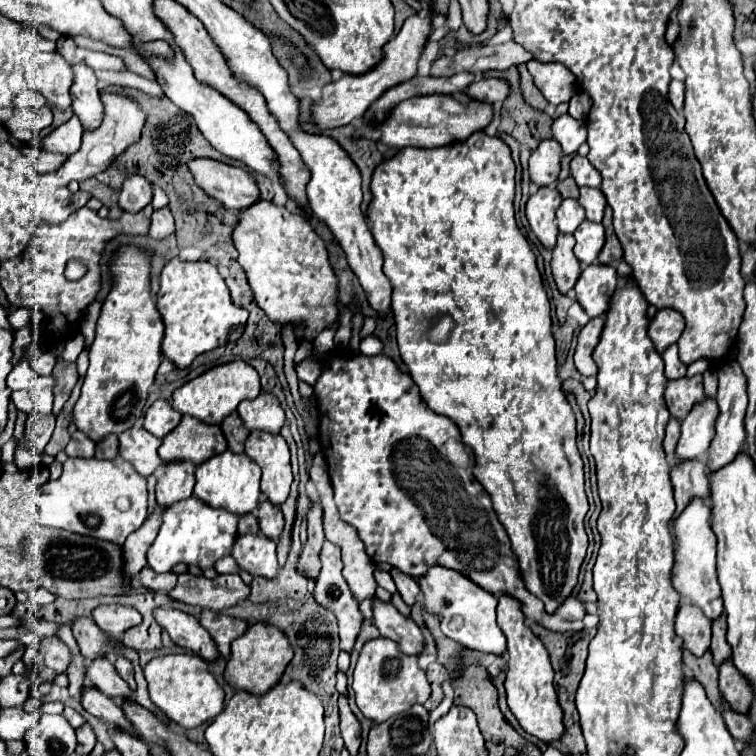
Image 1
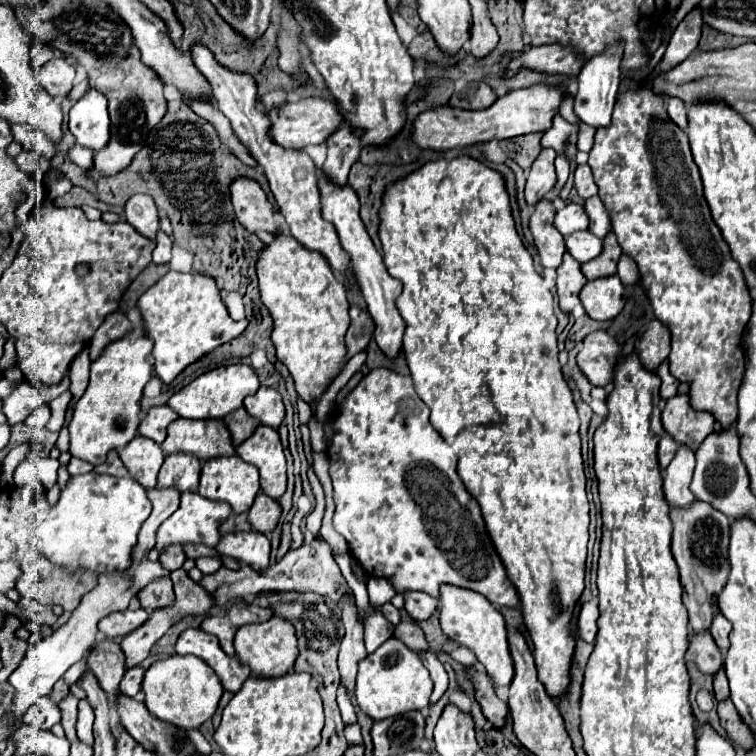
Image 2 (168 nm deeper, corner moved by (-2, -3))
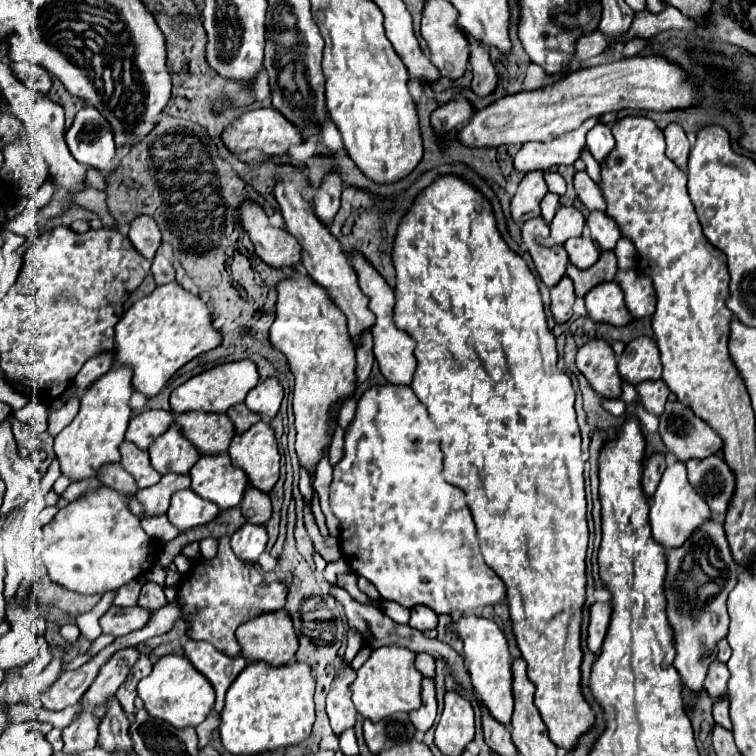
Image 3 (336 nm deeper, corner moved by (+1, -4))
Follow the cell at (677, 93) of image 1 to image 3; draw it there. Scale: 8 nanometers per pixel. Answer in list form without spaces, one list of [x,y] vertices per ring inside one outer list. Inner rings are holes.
[[[670,124],[664,130],[666,138],[666,156],[682,170],[686,170],[688,164],[688,154],[690,154],[690,142],[684,134],[684,130],[678,124]]]

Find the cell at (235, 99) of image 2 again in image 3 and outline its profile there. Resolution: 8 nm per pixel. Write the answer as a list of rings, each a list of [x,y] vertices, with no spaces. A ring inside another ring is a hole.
[[[278,166],[278,170],[282,174],[282,180],[278,180],[278,184],[276,184],[276,200],[280,204],[280,212],[284,216],[286,230],[302,246],[302,264],[304,264],[308,276],[328,292],[328,298],[336,306],[340,306],[340,310],[348,318],[348,332],[352,336],[352,342],[358,344],[360,336],[366,330],[370,330],[372,324],[374,324],[374,316],[368,310],[368,296],[360,290],[356,270],[352,268],[348,256],[342,252],[340,242],[330,236],[330,230],[316,218],[310,204],[302,198],[300,190],[306,184],[306,172],[302,172],[298,168],[292,168],[292,166]]]

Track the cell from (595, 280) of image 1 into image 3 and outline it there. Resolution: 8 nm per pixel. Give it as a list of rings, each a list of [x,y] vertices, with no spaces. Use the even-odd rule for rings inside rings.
[[[616,282],[598,284],[584,296],[588,316],[594,322],[606,322],[612,326],[626,326],[634,320],[624,304],[624,292]]]

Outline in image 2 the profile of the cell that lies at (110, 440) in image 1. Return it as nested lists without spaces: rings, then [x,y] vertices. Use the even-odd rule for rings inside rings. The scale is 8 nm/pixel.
[[[111,451],[111,453],[107,455],[107,461],[105,461],[103,465],[97,465],[97,467],[95,467],[95,471],[97,471],[97,473],[115,475],[115,477],[125,477],[125,475],[127,475],[127,469],[125,469],[123,461],[119,459],[117,451]]]

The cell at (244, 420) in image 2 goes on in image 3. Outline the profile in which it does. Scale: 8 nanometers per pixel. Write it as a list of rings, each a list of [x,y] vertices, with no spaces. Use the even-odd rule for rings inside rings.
[[[236,404],[236,406],[232,406],[226,414],[228,414],[228,418],[234,422],[236,434],[246,432],[250,426],[254,426],[256,422],[262,420],[262,416],[256,416],[256,412],[248,410],[246,404]]]

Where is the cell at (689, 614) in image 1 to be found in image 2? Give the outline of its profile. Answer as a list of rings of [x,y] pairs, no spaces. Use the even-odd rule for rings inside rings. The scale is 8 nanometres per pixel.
[[[705,631],[703,635],[695,635],[691,637],[689,643],[689,653],[695,655],[695,665],[701,673],[713,675],[723,667],[723,657],[719,647],[715,645],[715,641],[711,639],[711,633]]]

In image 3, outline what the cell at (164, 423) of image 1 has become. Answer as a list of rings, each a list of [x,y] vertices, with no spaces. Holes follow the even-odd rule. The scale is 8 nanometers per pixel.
[[[144,410],[142,414],[136,414],[130,418],[130,424],[126,430],[126,440],[136,444],[138,448],[146,450],[156,436],[160,436],[168,430],[170,424],[172,424],[172,412]]]

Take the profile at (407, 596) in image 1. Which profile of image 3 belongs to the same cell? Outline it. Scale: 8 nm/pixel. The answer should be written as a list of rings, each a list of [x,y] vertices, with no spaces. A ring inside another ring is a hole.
[[[414,606],[412,610],[412,616],[410,616],[410,626],[412,628],[416,628],[416,630],[432,630],[432,628],[436,628],[436,624],[438,624],[438,616],[436,616],[436,612],[432,612],[428,606]]]

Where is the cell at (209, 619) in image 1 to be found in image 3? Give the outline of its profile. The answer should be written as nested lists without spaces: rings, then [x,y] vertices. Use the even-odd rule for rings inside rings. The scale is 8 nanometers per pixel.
[[[222,536],[218,540],[218,554],[212,560],[202,558],[192,564],[192,568],[184,574],[186,580],[182,580],[176,594],[182,608],[182,618],[188,622],[190,640],[206,640],[222,654],[236,656],[242,650],[234,636],[236,628],[242,622],[256,618],[264,612],[284,608],[288,586],[282,582],[254,586],[250,582],[250,566],[252,564],[236,558],[236,554],[230,548],[228,536]]]

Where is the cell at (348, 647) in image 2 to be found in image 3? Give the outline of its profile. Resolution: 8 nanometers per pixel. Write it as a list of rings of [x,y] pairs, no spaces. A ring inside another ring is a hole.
[[[340,666],[334,686],[328,692],[326,698],[326,714],[330,718],[330,726],[336,736],[340,736],[344,730],[354,728],[356,722],[356,708],[350,700],[350,684],[354,682],[356,672],[350,666]]]

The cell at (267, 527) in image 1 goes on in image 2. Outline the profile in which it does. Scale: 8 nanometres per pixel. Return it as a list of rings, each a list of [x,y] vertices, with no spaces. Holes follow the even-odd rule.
[[[259,493],[253,507],[249,509],[249,523],[253,525],[253,529],[261,533],[271,533],[277,527],[279,517],[281,505],[275,499],[267,497],[265,493]]]

